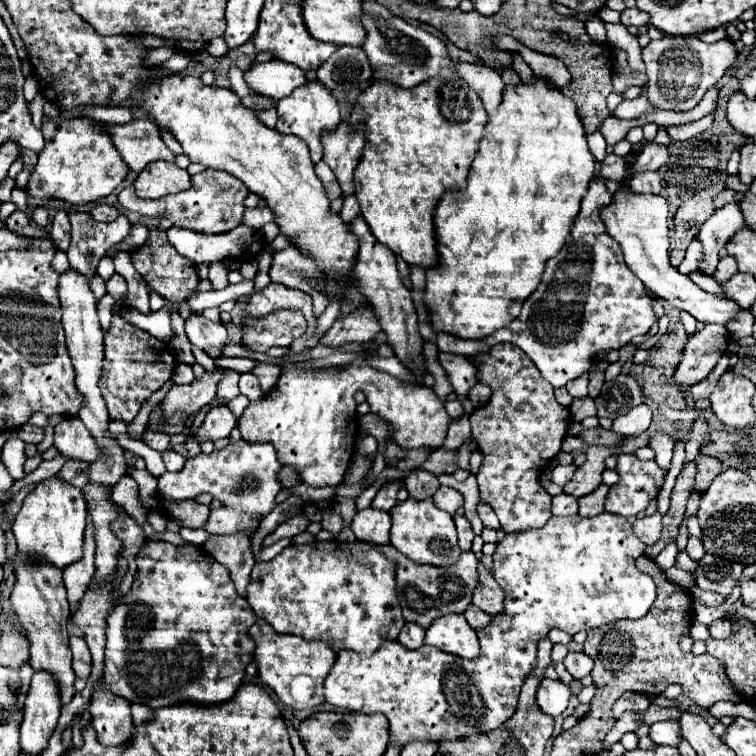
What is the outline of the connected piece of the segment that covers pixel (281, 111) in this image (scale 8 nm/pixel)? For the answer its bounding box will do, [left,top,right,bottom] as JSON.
[276,79,340,163]

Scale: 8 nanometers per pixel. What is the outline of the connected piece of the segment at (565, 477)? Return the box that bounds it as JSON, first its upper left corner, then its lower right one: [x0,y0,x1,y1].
[552,463,578,487]

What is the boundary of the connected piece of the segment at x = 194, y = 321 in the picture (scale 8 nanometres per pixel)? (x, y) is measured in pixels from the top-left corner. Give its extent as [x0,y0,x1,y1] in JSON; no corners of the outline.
[186,309,228,349]

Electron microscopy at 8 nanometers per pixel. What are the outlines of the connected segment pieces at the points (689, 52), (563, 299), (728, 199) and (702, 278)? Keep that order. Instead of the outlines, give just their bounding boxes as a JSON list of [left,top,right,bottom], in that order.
[[642,37,736,111],[481,179,656,387],[714,189,742,207],[688,271,724,295]]

